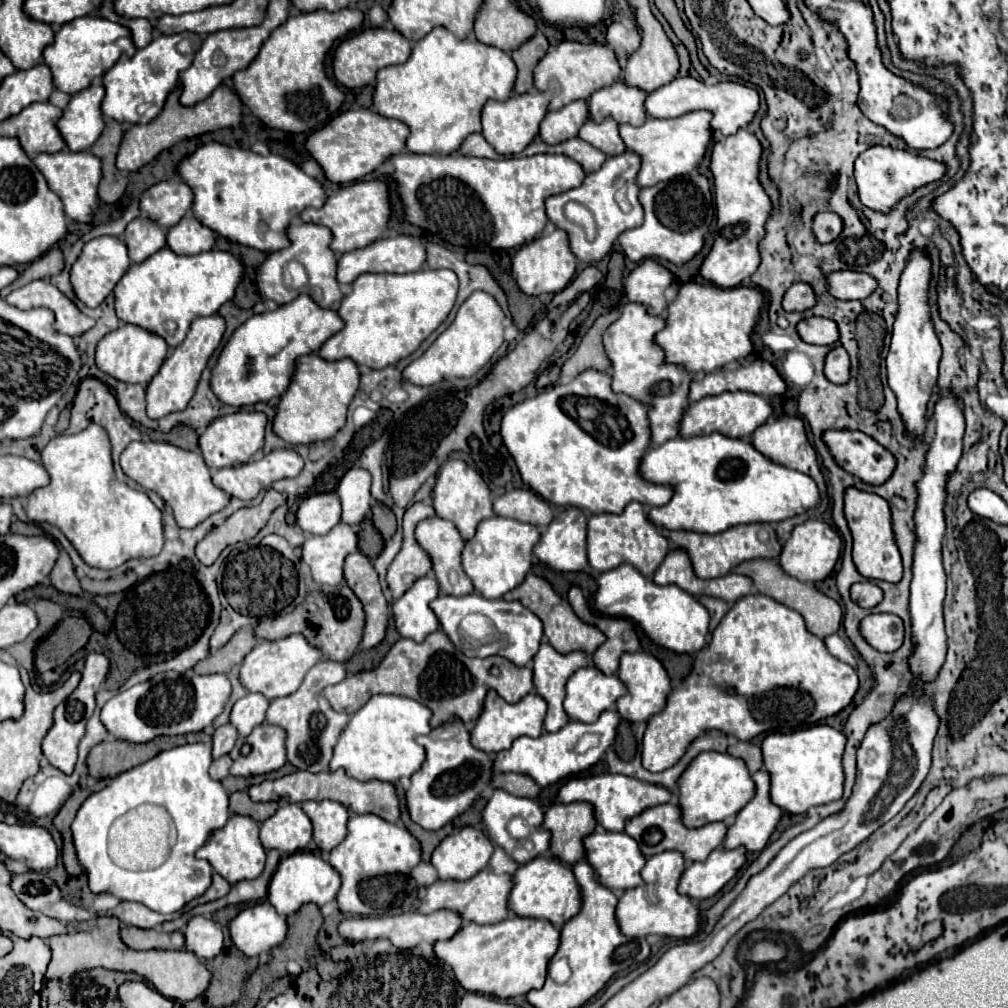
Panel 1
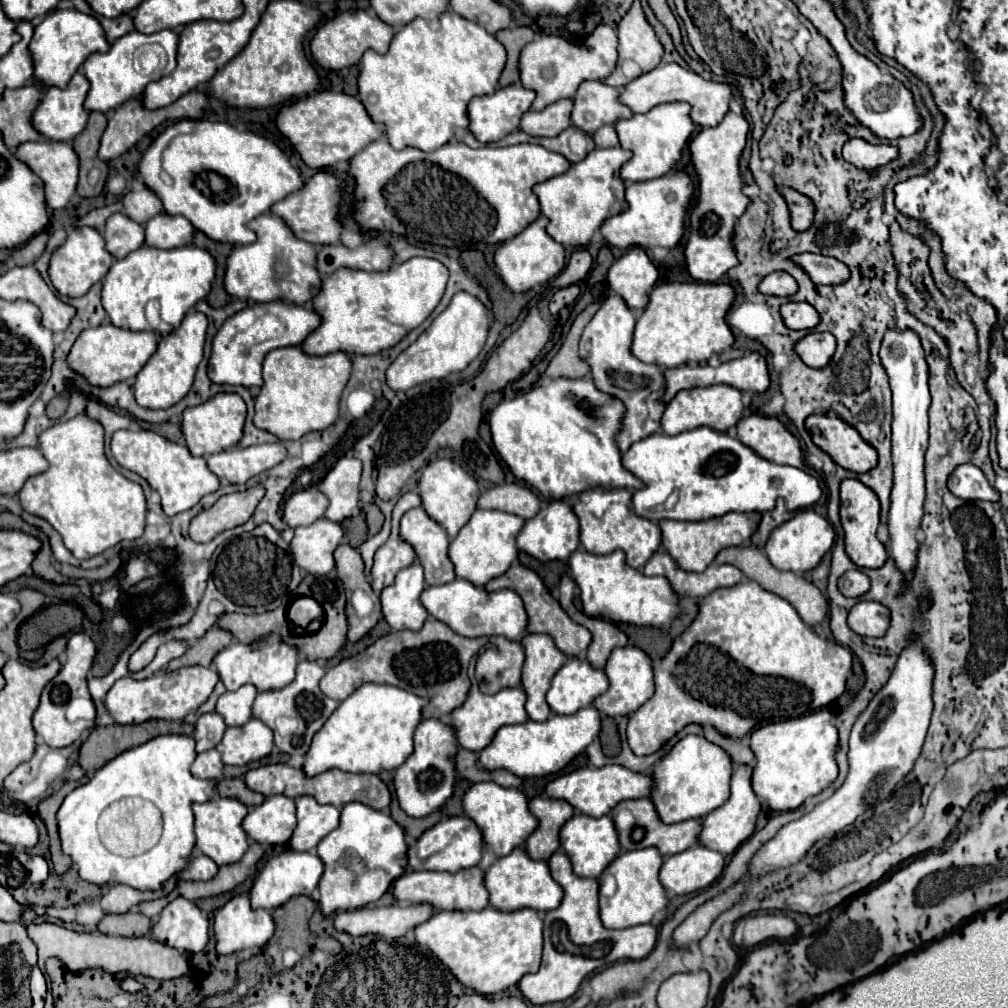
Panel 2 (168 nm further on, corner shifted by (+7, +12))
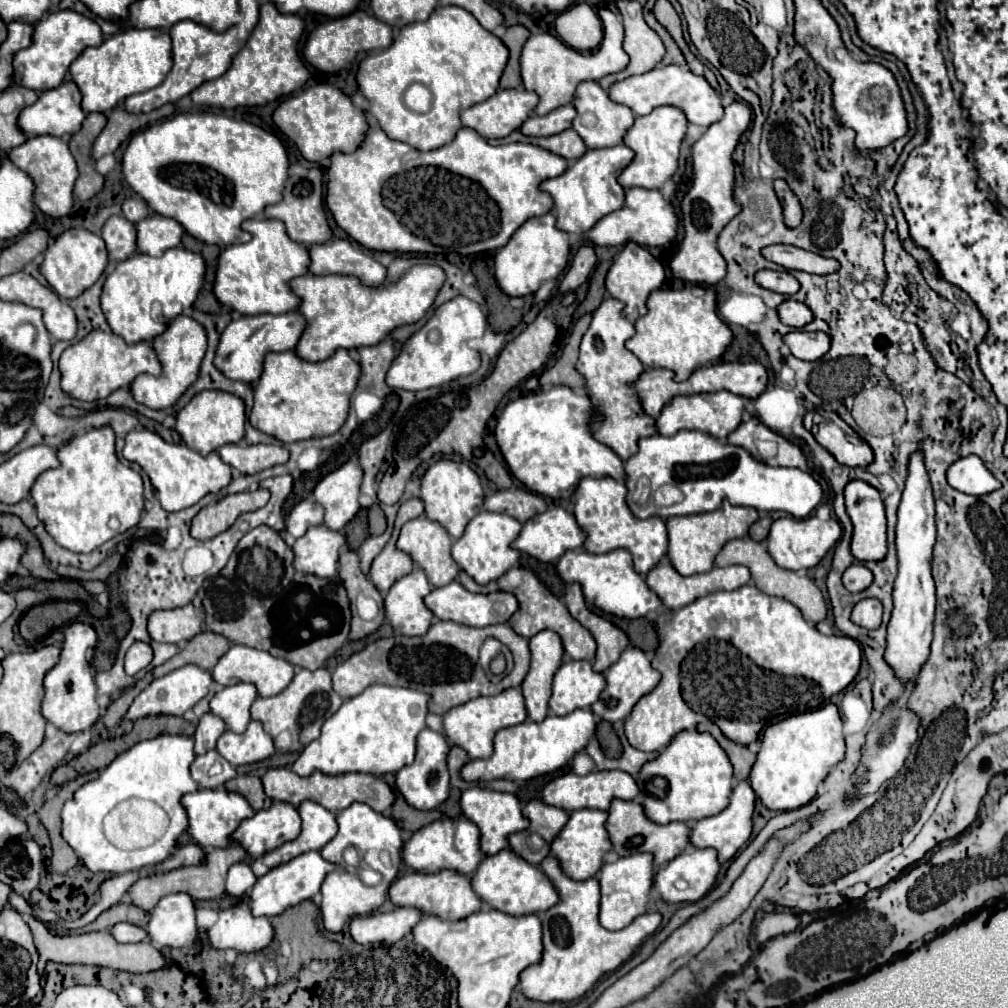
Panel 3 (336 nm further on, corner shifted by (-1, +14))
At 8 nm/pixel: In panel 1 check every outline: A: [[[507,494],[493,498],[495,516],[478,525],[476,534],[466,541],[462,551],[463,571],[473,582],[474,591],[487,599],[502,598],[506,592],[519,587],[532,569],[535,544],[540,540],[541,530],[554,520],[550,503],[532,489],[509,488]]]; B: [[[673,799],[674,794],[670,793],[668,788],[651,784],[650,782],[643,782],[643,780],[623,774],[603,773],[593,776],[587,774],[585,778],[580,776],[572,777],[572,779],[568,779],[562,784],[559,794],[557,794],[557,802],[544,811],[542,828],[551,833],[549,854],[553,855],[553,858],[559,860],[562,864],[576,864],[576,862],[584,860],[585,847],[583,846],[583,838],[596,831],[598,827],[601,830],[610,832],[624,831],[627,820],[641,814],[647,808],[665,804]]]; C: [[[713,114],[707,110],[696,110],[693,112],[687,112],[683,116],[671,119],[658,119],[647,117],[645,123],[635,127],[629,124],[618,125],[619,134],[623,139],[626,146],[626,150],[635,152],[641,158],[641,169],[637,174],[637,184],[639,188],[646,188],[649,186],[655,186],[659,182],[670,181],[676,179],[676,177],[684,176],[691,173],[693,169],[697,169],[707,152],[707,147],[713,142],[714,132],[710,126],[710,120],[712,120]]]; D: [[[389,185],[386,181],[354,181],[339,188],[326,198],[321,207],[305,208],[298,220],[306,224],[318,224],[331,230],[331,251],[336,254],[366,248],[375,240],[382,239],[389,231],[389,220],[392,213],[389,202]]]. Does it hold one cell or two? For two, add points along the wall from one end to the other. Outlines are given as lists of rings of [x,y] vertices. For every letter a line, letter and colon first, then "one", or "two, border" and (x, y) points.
A: two, border (495, 515), (503, 515), (518, 521), (531, 523), (540, 530)
B: two, border (557, 802), (586, 801), (592, 807), (592, 814), (598, 826)
C: one
D: one

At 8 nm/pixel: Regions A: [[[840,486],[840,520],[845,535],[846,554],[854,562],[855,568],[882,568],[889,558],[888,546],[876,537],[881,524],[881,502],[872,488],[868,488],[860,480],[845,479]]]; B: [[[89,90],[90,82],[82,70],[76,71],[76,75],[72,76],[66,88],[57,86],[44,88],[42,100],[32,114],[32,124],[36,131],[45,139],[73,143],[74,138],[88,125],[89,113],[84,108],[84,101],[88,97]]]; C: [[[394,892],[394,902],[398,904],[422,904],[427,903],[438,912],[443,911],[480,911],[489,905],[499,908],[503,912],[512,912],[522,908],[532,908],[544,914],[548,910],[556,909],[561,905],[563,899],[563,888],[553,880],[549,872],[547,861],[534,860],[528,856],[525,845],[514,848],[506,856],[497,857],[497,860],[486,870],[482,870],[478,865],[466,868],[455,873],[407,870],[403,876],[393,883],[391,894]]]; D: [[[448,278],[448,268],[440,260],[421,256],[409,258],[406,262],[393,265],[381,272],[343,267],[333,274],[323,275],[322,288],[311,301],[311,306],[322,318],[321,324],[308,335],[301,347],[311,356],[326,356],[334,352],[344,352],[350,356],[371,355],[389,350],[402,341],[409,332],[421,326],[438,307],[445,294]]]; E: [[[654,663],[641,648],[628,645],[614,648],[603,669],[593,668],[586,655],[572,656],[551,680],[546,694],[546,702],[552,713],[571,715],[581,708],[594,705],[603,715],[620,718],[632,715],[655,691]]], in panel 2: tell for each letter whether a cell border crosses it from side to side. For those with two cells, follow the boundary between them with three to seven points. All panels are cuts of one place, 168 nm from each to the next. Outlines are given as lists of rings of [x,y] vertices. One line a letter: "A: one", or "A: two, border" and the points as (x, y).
A: one
B: one
C: two, border (485, 870), (483, 884), (488, 893), (489, 904)
D: one
E: two, border (603, 668), (608, 680), (608, 686), (593, 704)

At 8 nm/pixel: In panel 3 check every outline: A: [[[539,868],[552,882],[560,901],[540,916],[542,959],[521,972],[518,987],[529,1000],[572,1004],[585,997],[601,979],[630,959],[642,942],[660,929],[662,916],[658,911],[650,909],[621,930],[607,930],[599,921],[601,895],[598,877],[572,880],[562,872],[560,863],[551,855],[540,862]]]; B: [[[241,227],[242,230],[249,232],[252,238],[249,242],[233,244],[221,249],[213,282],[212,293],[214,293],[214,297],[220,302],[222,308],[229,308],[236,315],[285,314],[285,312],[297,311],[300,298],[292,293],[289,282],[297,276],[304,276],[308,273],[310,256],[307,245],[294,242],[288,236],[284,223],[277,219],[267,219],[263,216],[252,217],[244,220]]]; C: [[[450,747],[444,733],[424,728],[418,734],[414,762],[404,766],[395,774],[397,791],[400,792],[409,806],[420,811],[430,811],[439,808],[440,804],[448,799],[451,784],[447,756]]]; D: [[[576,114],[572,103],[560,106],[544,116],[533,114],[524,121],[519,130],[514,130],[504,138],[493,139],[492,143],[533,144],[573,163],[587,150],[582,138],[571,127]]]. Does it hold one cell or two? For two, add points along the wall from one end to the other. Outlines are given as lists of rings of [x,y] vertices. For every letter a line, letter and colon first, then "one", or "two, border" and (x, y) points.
A: one
B: one
C: one
D: two, border (571, 127), (546, 136), (525, 135), (520, 129)

